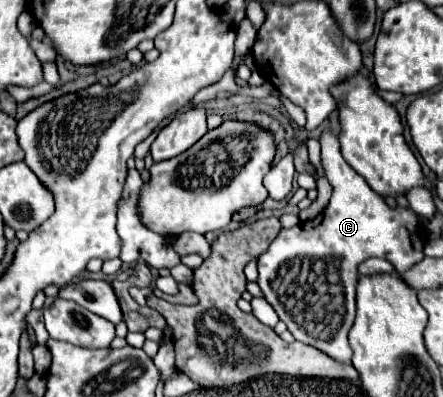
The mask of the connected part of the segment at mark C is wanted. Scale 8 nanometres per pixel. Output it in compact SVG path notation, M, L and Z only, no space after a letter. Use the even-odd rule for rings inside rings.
M324 131L320 145L322 167L334 187L332 199L314 219L278 233L268 251L258 257L258 285L298 341L324 351L336 361L348 363L352 359L348 329L356 313L358 263L368 257L382 257L390 261L398 273L404 273L424 259L426 229L412 209L400 205L388 207L388 203L368 187L364 177L344 161L336 135Z

